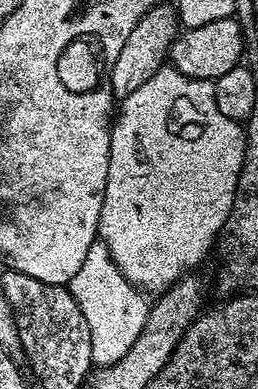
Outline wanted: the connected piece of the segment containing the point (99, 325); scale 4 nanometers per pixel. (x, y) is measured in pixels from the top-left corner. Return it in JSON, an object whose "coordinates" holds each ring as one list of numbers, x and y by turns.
{"coordinates":[[97,239,86,251,86,260,82,262,78,275,70,279,66,287,78,303,90,331,90,351,97,366,118,363,134,347,142,329,146,327,150,301,141,290,122,275,118,263,114,261,106,243]]}

